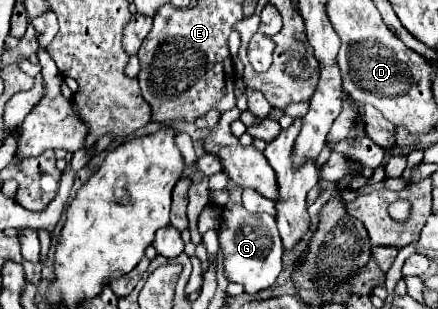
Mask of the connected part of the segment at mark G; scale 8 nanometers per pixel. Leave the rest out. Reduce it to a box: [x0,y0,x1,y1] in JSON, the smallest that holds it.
[219,205,283,293]

